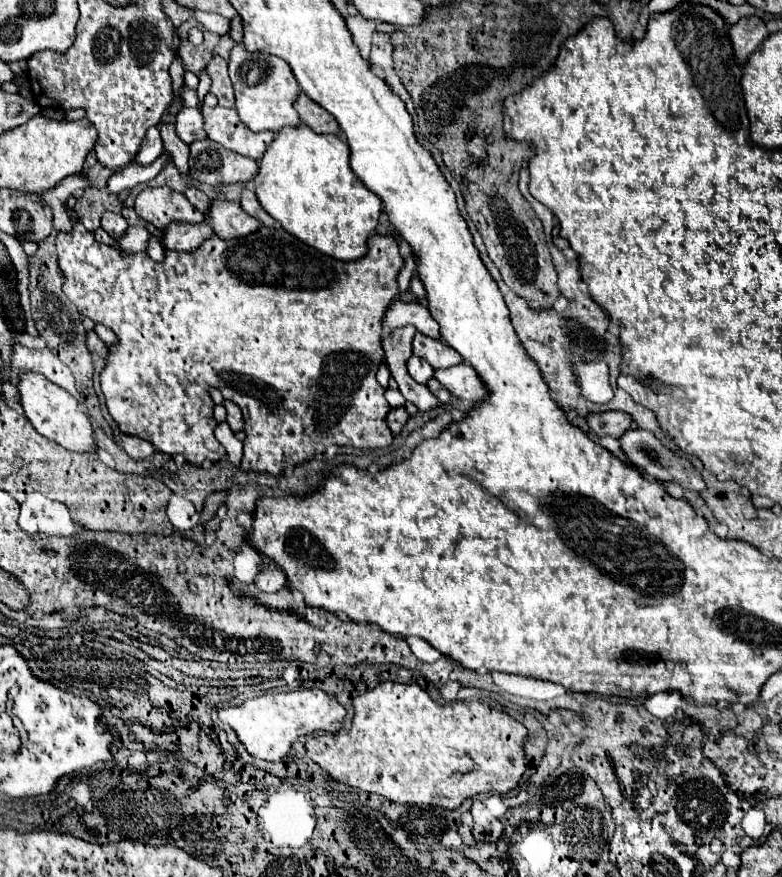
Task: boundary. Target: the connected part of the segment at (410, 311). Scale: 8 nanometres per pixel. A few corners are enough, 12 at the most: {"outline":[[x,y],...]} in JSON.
{"outline":[[397,297],[383,319],[383,337],[413,325],[423,335],[439,339],[439,325],[417,303]]}

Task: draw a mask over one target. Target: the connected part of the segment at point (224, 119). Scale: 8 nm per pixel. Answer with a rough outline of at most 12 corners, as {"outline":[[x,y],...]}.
{"outline":[[203,107],[209,139],[261,159],[273,131],[253,133],[235,109]]}

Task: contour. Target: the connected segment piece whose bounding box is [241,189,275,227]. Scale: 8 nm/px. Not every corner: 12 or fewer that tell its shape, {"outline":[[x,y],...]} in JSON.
{"outline":[[253,189],[241,193],[241,207],[265,227],[275,219],[261,207]]}

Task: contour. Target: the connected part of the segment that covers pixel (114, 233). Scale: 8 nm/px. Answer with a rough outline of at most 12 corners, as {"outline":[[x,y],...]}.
{"outline":[[103,213],[101,227],[119,237],[129,227],[121,213]]}

